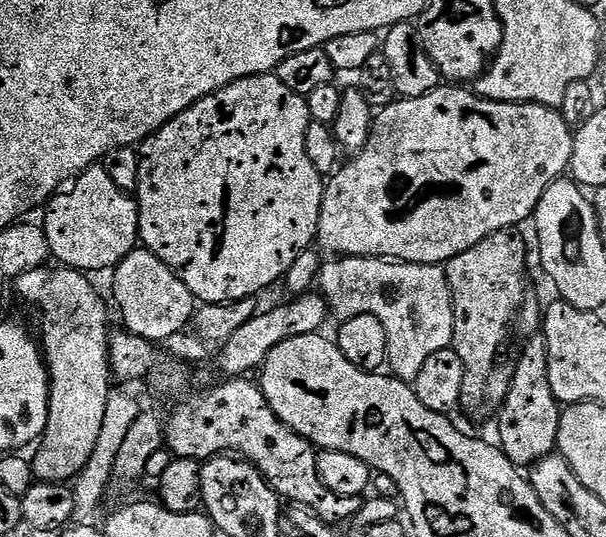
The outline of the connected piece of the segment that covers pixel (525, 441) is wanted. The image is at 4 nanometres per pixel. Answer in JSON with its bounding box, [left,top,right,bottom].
[498,335,561,467]

